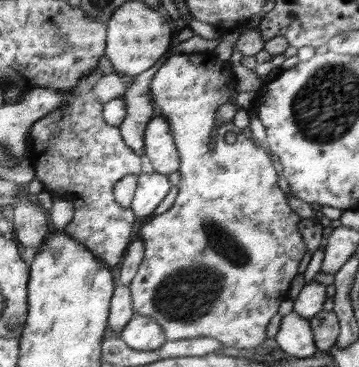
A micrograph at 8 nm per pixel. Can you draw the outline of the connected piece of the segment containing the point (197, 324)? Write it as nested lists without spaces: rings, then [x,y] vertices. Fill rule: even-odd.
[[[205,51],[170,55],[156,71],[151,81],[151,95],[153,96],[154,107],[158,109],[160,117],[170,121],[171,131],[174,133],[175,143],[179,150],[179,159],[182,161],[179,167],[181,178],[180,183],[177,185],[178,195],[172,207],[166,212],[156,215],[151,221],[147,221],[140,229],[140,237],[142,237],[141,241],[145,247],[145,254],[129,286],[135,313],[157,320],[162,325],[167,341],[210,337],[217,339],[226,349],[252,349],[252,347],[260,345],[266,339],[266,327],[268,327],[270,319],[276,315],[280,304],[288,295],[290,281],[298,273],[298,265],[301,265],[300,259],[306,253],[306,245],[304,245],[304,240],[297,226],[301,215],[295,213],[289,205],[289,201],[286,201],[284,191],[278,187],[277,169],[274,169],[274,165],[270,161],[270,155],[262,149],[262,146],[258,147],[249,138],[246,138],[243,134],[243,129],[236,124],[232,125],[232,122],[229,122],[216,125],[218,107],[224,105],[226,101],[230,101],[230,97],[234,95],[234,93],[216,93],[216,89],[220,89],[224,85],[224,81],[226,81],[226,65],[220,67],[220,61],[218,61],[216,54],[212,53],[212,51]],[[226,133],[234,133],[236,142],[228,144],[224,140]]]

